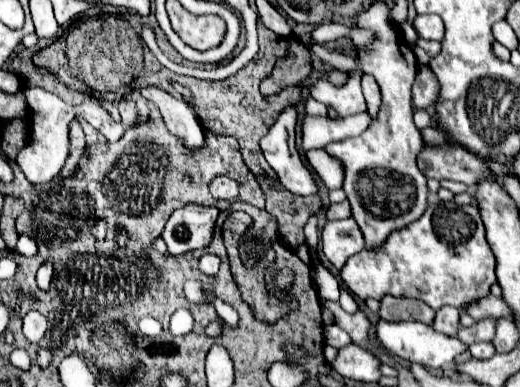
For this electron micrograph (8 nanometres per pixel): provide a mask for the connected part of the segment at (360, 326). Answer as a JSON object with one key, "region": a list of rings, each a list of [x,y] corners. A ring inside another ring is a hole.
{"region":[[[326,302],[326,306],[334,312],[336,316],[336,324],[350,334],[352,342],[354,344],[360,344],[368,338],[368,332],[370,332],[370,320],[366,318],[366,314],[362,310],[354,312],[354,314],[348,314],[342,310],[342,306],[338,302]]]}

